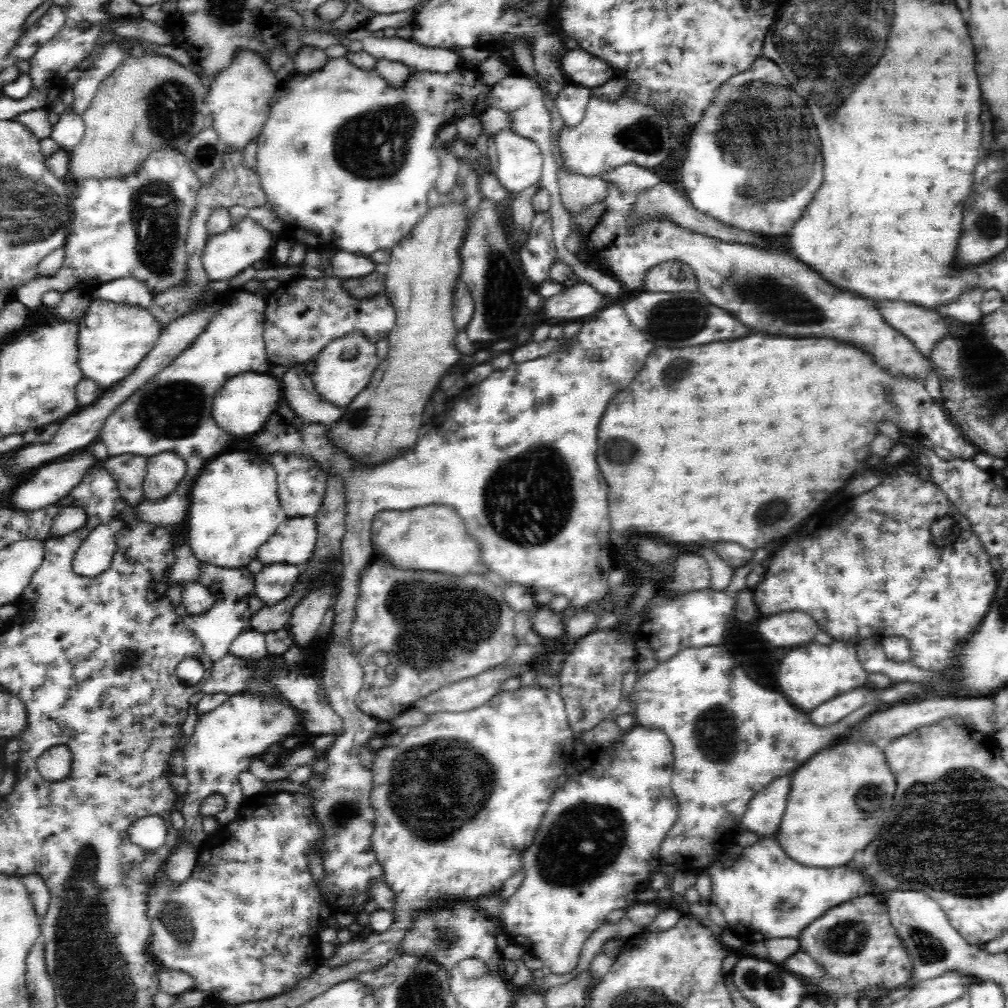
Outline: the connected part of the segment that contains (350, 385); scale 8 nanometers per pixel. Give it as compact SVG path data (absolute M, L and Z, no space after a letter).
M350 330L340 338L322 346L320 354L316 354L314 370L310 372L315 384L315 391L326 402L338 407L344 407L361 391L366 388L376 367L381 360L376 355L376 340L371 340L363 334L363 330Z

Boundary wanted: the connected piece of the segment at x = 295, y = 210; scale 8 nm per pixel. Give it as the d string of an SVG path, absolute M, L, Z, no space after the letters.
M328 57L322 68L308 75L298 73L280 84L271 100L268 118L257 137L255 172L260 177L267 201L282 218L296 242L307 245L309 249L342 250L367 257L373 252L396 246L427 213L428 192L434 188L441 169L438 149L434 147L439 130L447 124L456 124L464 117L478 117L486 108L494 107L509 116L508 129L512 133L532 139L542 151L543 169L538 183L549 192L551 200L549 213L557 249L556 264L571 265L578 278L590 283L602 294L619 295L621 283L617 279L590 270L564 245L571 229L571 217L561 199L555 157L557 143L551 131L551 118L543 103L540 84L520 76L506 78L494 87L488 87L480 80L464 82L464 78L458 74L460 70L450 71L415 71L402 87L391 87L375 69L362 70L352 65L346 57Z

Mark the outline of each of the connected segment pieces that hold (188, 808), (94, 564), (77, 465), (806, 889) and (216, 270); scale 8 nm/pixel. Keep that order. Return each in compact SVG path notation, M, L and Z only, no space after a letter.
M251 691L230 695L220 706L203 714L196 723L194 733L186 746L181 750L184 757L182 777L189 780L188 790L179 795L175 808L185 818L184 828L180 830L180 838L185 838L196 848L203 847L208 835L202 830L203 816L200 814L202 801L210 794L224 795L226 807L220 813L221 824L232 822L238 814L243 801L243 792L238 782L238 776L250 766L250 762L268 752L272 744L283 742L296 732L302 725L301 714L292 707L288 700L280 695L280 702L264 694L254 694Z
M122 519L98 524L82 540L72 559L72 571L83 577L96 577L112 566L118 549L117 536L124 530Z
M78 454L64 462L40 467L28 482L6 499L6 509L30 512L56 504L70 493L92 464L94 458Z
M768 835L764 840L758 840L752 846L744 849L744 854L729 868L723 868L718 860L706 868L712 882L711 903L716 904L727 922L727 926L734 928L738 936L745 942L758 943L769 939L800 937L802 930L821 918L829 909L848 902L850 898L870 894L870 884L864 880L862 874L840 868L814 868L798 864L784 853L774 836Z
M246 216L222 234L208 237L200 261L202 261L208 280L226 280L246 270L258 260L263 262L273 247L272 232Z

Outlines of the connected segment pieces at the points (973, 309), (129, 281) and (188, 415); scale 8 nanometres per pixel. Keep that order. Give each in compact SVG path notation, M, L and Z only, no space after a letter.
M968 286L963 293L948 302L942 313L946 312L952 320L958 318L962 322L978 322L983 317L981 311L983 294L984 290L979 286Z
M122 277L98 286L94 298L104 298L104 301L108 302L149 308L153 296L144 282L132 277Z
M242 292L234 296L176 360L132 396L122 400L122 404L118 404L108 415L98 439L106 445L108 459L122 454L148 458L162 452L174 452L188 466L179 486L164 499L152 501L142 498L135 506L140 520L165 526L172 533L180 528L185 531L190 494L196 474L200 474L200 466L204 466L208 458L222 454L230 442L230 436L220 430L212 419L211 410L217 390L240 372L270 373L270 361L263 340L265 308L266 300L258 294Z

